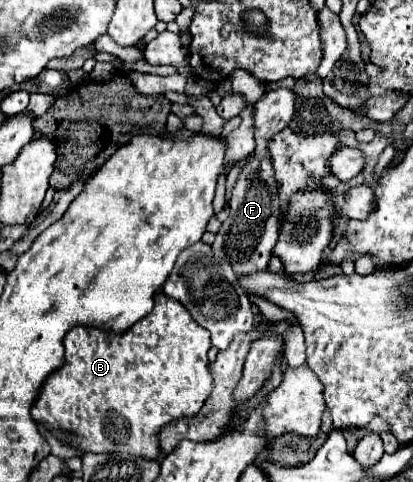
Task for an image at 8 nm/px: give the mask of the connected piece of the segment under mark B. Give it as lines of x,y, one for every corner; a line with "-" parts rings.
158,293
158,295
154,297
154,309
150,311
150,315
142,317
142,319
140,319
138,323
134,323
126,333
122,333
122,335
112,333
112,335
110,335
110,331
104,331
104,329
74,327
74,329
66,335
64,347
66,347
66,363
64,363
64,367
60,367
58,371
54,371
54,373
46,379
46,383
44,383
44,387
42,387
42,391
40,391
38,399
36,399
36,403
34,403
34,407
32,407
32,417
34,417
38,423
42,423
44,429
50,431
50,433
62,431
62,433
66,433
66,435
72,435
70,439
66,439
64,445
72,445
72,447
80,449
82,453
126,453
126,455
138,455
138,457
142,457
142,459
158,459
158,457
162,455
160,443
158,443
158,433
160,433
160,429
162,429
166,423
174,421
174,419
180,419
180,417
194,417
194,415
202,409
206,397
208,397
210,391
212,391
212,375
210,375
210,371
208,371
208,357
206,357
206,353
208,353
208,349
210,349
210,333
208,333
204,327
200,327
198,323
194,323
194,319
192,319
190,313
186,311
186,307
182,307
182,303
178,303
178,301
170,299
170,297
166,297
164,293

